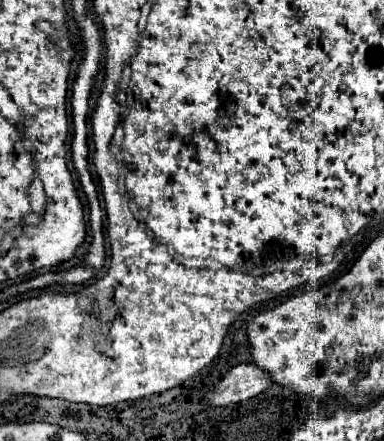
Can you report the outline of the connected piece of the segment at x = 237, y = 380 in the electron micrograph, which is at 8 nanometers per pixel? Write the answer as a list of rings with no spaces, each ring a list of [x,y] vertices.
[[[239,363],[223,377],[223,381],[211,393],[207,393],[205,399],[211,407],[223,407],[251,399],[271,385],[273,379],[271,375],[267,375],[267,371],[259,369],[255,363]]]

